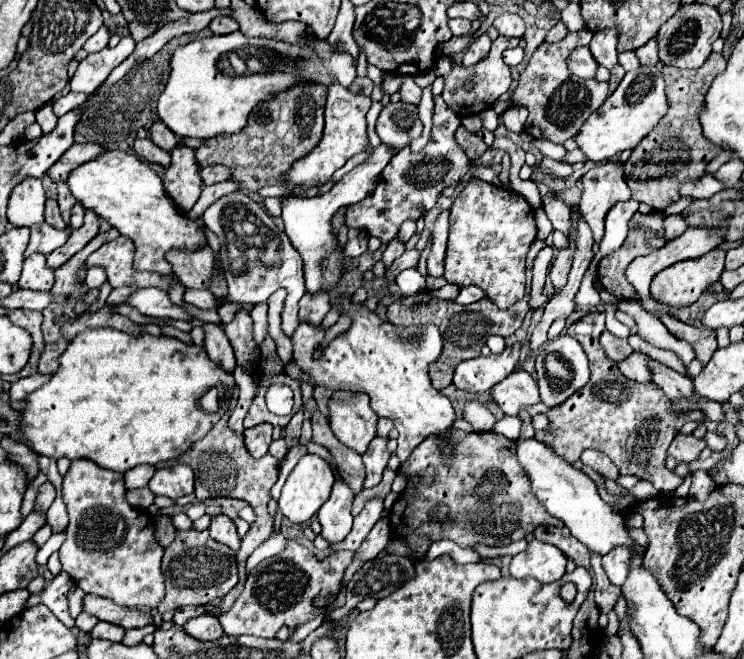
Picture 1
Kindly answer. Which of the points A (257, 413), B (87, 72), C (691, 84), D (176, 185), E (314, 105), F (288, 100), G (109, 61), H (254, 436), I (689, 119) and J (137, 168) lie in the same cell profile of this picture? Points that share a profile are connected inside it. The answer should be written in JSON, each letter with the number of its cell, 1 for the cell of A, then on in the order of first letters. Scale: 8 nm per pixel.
{"A":1,"B":2,"C":3,"D":4,"E":5,"F":5,"G":2,"H":6,"I":3,"J":7}

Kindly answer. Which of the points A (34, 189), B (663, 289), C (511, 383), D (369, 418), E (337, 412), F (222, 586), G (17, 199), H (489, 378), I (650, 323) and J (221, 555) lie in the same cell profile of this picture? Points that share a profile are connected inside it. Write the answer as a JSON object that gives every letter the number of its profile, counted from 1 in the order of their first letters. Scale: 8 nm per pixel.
{"A":1,"B":2,"C":3,"D":4,"E":4,"F":5,"G":1,"H":6,"I":7,"J":5}

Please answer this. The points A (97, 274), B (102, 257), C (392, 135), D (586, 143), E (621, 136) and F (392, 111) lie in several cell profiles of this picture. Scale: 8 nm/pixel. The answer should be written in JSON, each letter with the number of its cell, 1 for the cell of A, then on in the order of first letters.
{"A":1,"B":2,"C":3,"D":4,"E":4,"F":3}

